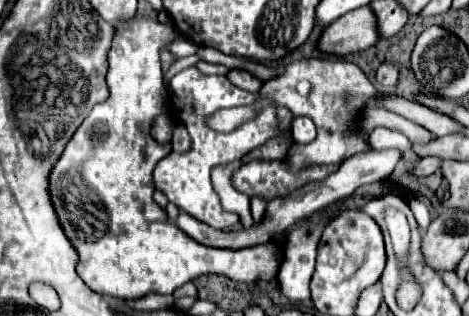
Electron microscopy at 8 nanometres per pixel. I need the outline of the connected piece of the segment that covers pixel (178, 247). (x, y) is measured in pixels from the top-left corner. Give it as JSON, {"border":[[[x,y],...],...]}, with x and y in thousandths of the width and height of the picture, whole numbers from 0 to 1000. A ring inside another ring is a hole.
{"border":[[[281,57],[273,70],[256,70],[247,82],[247,114],[243,114],[243,133],[239,133],[239,158],[230,171],[230,196],[235,196],[235,222],[230,222],[230,272],[235,272],[235,310],[226,323],[213,323],[196,342],[196,361],[175,386],[175,399],[162,411],[162,424],[154,430],[149,456],[141,462],[136,487],[128,494],[124,519],[115,525],[111,551],[107,551],[107,614],[111,614],[111,639],[115,639],[115,665],[124,671],[124,690],[128,690],[128,709],[145,747],[145,759],[158,772],[158,785],[166,791],[166,873],[179,886],[179,899],[188,899],[200,924],[209,930],[230,930],[230,937],[252,937],[252,943],[264,943],[264,949],[281,949],[281,943],[299,943],[299,937],[311,937],[320,924],[341,924],[341,930],[367,930],[380,905],[422,880],[426,867],[448,867],[448,861],[461,861],[461,867],[482,867],[486,880],[495,886],[507,886],[507,892],[546,892],[554,880],[563,886],[580,886],[593,861],[593,797],[584,785],[584,772],[550,772],[550,778],[537,778],[537,785],[516,785],[516,791],[465,791],[465,785],[443,785],[435,772],[422,772],[418,759],[405,759],[405,747],[397,747],[375,709],[358,703],[358,684],[354,671],[328,639],[324,614],[328,614],[328,570],[324,570],[324,538],[328,525],[337,519],[337,506],[345,506],[354,487],[362,487],[362,462],[341,462],[324,424],[320,424],[320,405],[333,380],[333,367],[341,367],[350,354],[350,241],[345,241],[345,222],[341,222],[341,177],[337,177],[337,158],[345,146],[354,146],[362,127],[375,120],[375,95],[354,82],[354,76],[341,76],[337,63],[320,63],[320,57]],[[192,399],[196,399],[196,500],[192,500]]]}

